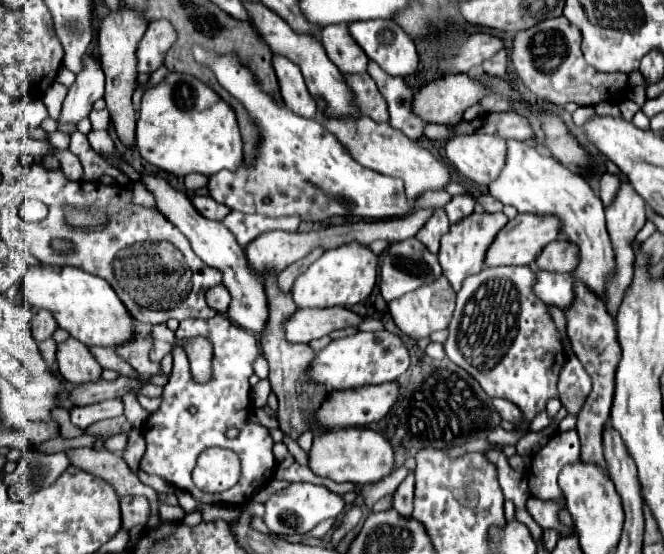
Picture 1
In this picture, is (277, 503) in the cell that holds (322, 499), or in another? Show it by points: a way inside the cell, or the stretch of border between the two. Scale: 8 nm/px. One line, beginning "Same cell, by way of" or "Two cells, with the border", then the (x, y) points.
Same cell, by way of (311, 489)

